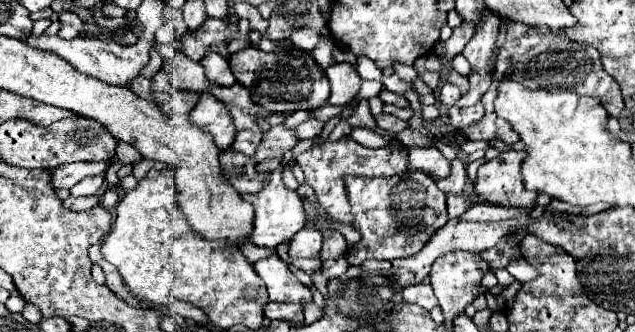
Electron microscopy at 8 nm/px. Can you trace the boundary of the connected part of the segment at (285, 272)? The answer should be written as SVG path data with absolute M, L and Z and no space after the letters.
M277 253L257 261L255 271L265 281L271 301L285 301L285 303L311 301L311 291L299 283L299 279L289 271L287 263L277 257Z

